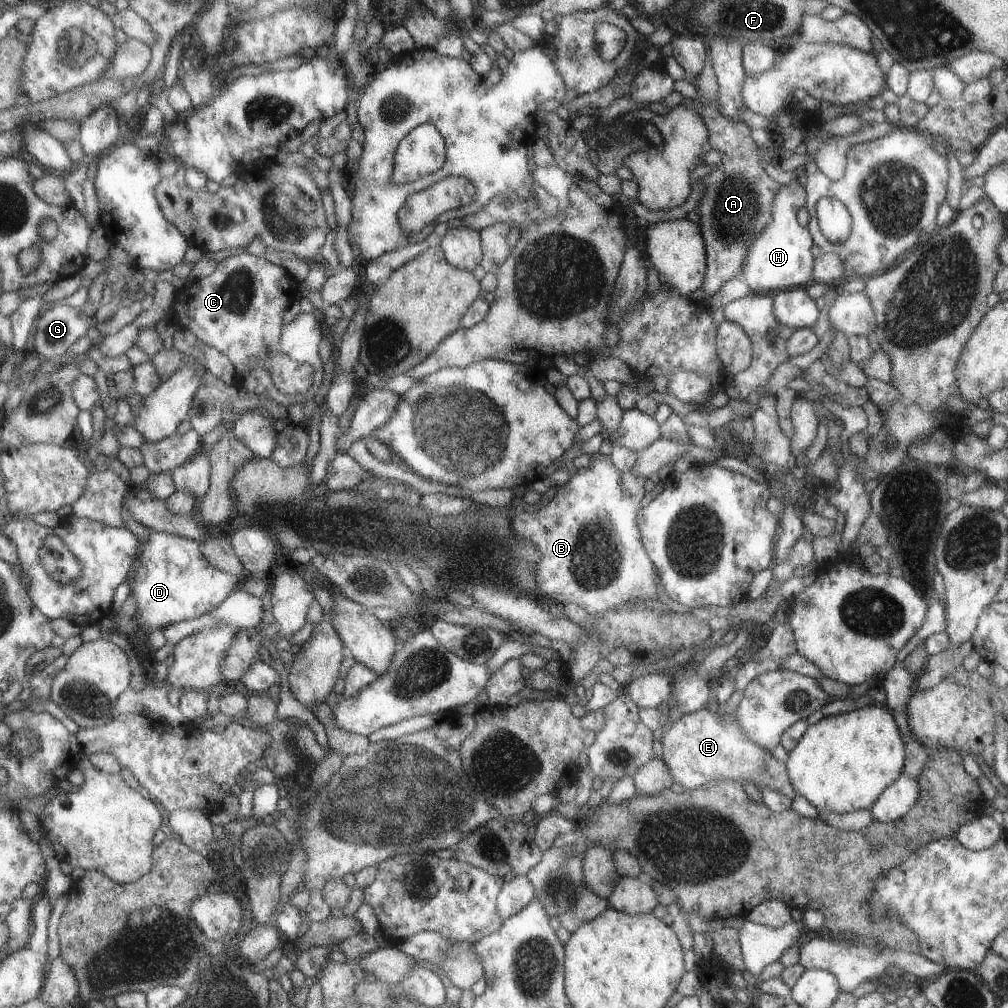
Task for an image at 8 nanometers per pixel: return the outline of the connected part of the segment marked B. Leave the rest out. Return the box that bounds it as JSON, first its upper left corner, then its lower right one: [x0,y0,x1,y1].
[511,450,659,616]

